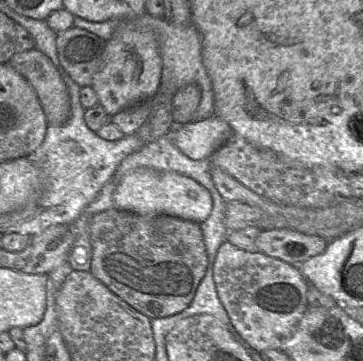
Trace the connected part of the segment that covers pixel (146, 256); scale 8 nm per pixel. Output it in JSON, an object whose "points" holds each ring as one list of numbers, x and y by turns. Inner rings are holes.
{"points":[[116,208,107,210,93,216,90,241,92,275,151,320,186,309,209,262,200,223,168,215,142,216]]}

